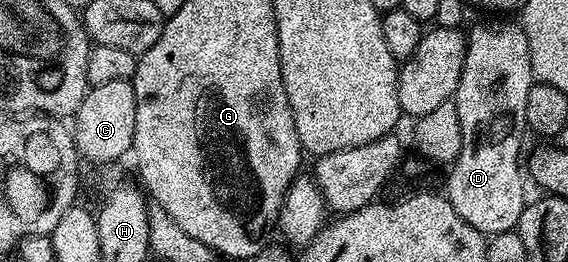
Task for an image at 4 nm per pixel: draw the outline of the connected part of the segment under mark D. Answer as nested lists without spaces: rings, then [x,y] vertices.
[[[479,24],[472,32],[466,33],[467,53],[465,54],[465,66],[461,70],[459,85],[453,97],[453,103],[457,110],[457,118],[461,122],[461,150],[455,163],[450,165],[447,176],[447,189],[445,195],[448,202],[457,210],[457,214],[469,226],[473,226],[479,232],[486,234],[488,237],[497,235],[498,232],[510,232],[516,227],[523,213],[525,197],[523,197],[523,176],[519,173],[519,147],[523,144],[523,132],[525,133],[525,98],[529,98],[529,90],[533,83],[531,74],[531,55],[529,54],[529,42],[527,36],[523,33],[522,27],[515,24]]]

